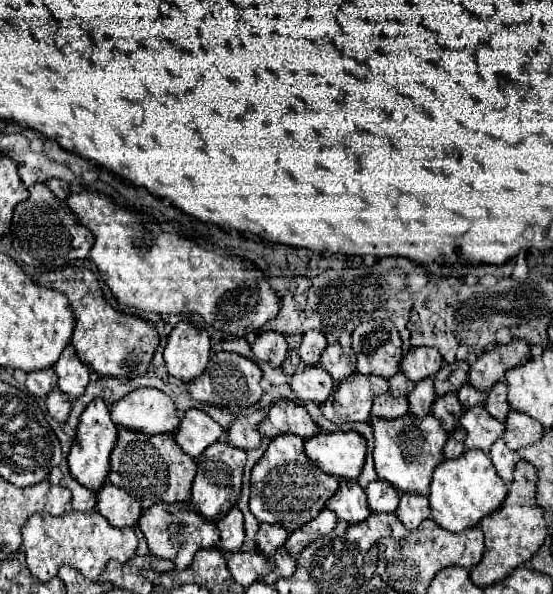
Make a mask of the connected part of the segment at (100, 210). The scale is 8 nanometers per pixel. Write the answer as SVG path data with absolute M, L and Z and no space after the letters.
M96 191L70 195L68 207L74 211L78 221L92 231L96 241L90 255L98 265L102 281L110 287L118 303L158 315L198 313L210 327L230 333L232 337L246 337L250 331L256 333L266 321L278 315L280 299L266 279L258 279L256 269L246 269L242 263L204 248L193 239L166 233L158 227L146 227L136 219L134 213L120 209L108 197L100 197Z

